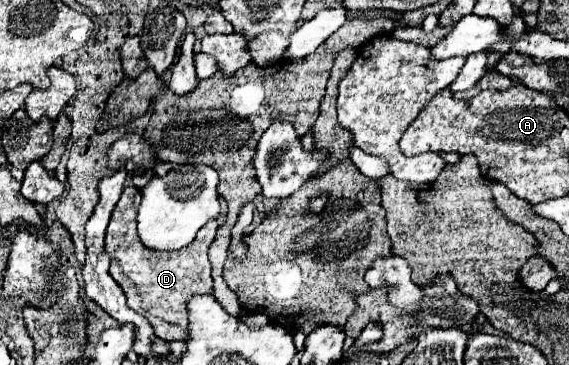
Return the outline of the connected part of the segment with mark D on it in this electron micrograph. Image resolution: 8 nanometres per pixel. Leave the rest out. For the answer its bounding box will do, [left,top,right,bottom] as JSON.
[106,186,218,342]

